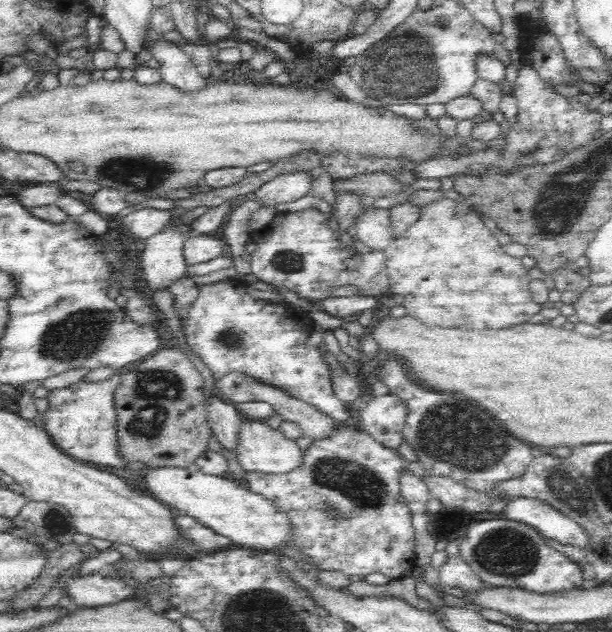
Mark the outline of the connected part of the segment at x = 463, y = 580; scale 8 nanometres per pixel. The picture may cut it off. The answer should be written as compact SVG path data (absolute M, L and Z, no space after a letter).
M458 554L447 555L445 563L437 569L439 580L448 590L471 592L486 587L483 581L465 564Z

